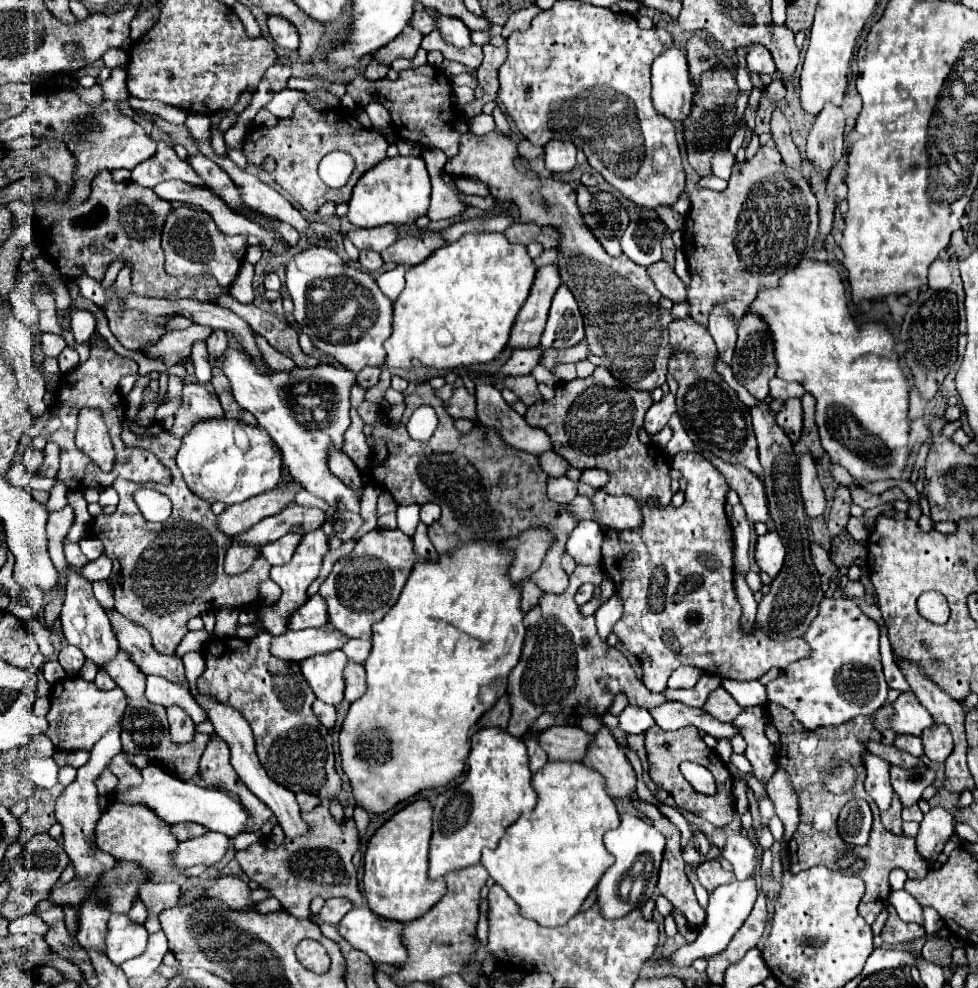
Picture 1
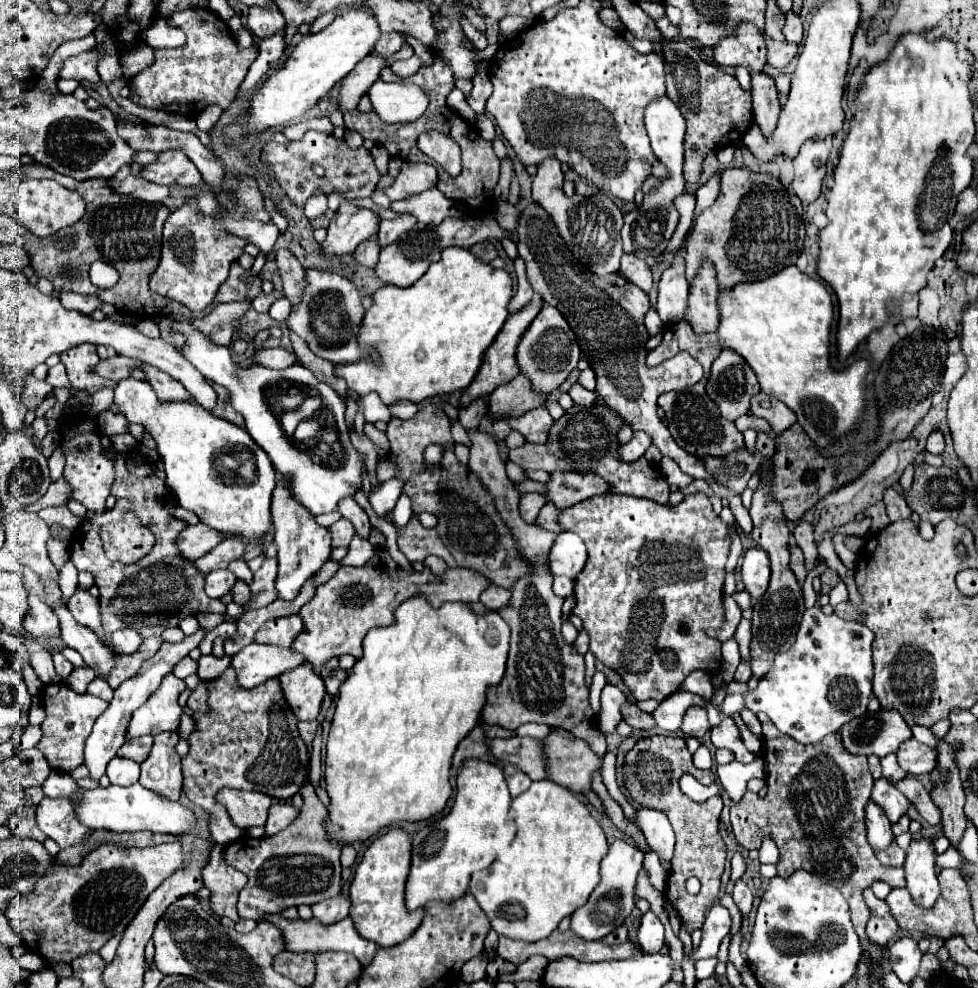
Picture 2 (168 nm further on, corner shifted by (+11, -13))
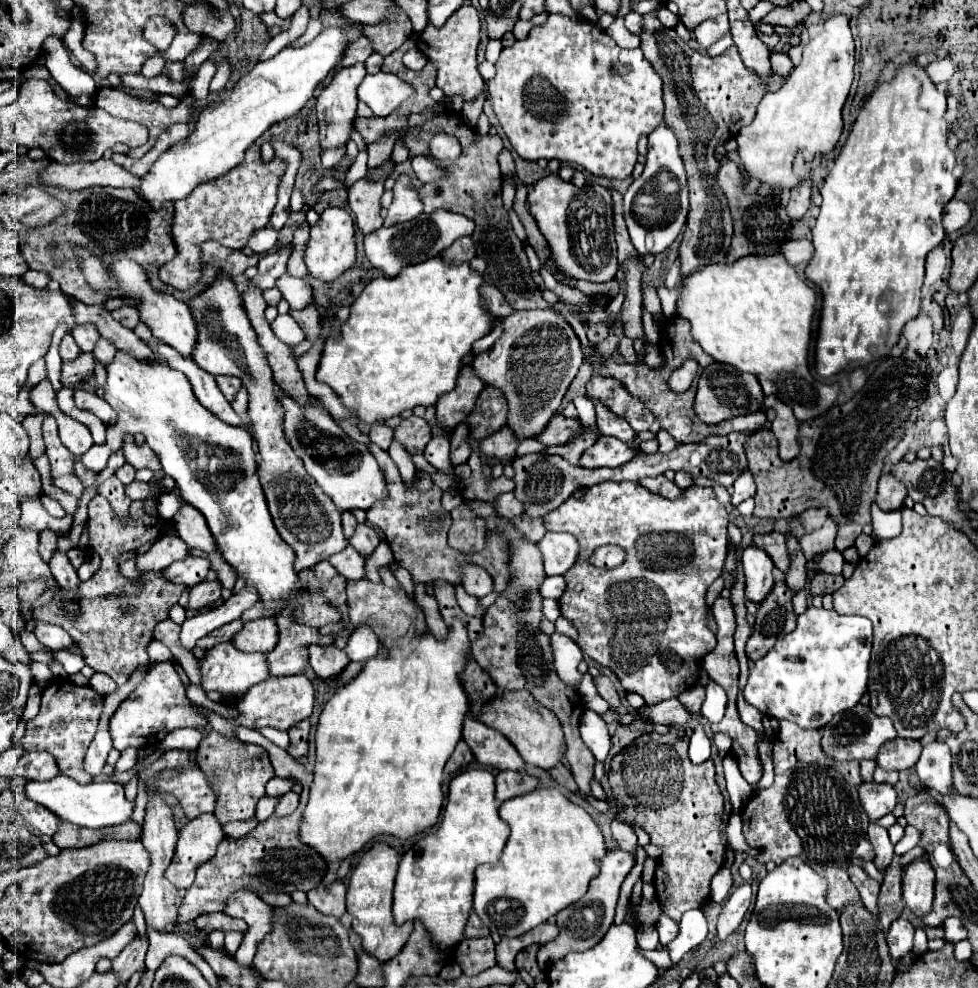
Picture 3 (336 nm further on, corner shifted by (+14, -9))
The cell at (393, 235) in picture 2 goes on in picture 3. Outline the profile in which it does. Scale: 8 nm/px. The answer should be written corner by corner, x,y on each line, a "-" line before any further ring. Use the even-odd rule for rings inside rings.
406,174
398,176
396,184
394,184
394,200
388,208
384,224
392,226
392,224
398,224
398,222
412,220
418,214
422,214
422,210
424,210
422,200
420,200
416,188
410,182
410,176
406,176

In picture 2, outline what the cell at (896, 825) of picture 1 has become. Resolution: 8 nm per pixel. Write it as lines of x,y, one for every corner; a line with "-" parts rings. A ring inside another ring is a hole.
893,840
889,850
877,850
877,858
887,866
901,866
905,862
905,852

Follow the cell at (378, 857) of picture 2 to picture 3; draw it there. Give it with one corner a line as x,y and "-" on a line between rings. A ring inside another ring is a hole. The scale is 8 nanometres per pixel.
378,842
362,856
348,884
346,908
348,914
352,916
352,930
360,936
362,948
368,954
374,954
374,958
378,958
378,962
382,964
394,958
412,934
412,922
406,922
404,926
396,926
392,918
392,890
394,890
396,870
398,870
396,850
384,842

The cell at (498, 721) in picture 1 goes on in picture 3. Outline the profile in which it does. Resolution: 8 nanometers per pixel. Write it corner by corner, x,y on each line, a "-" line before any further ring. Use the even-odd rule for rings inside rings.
460,740
458,746
456,746
456,750
454,750
454,754
452,754
450,760
446,762
446,768
444,768
446,776
452,776
452,774
464,770
472,760
474,760
474,756
470,754
470,748
466,746
464,740

